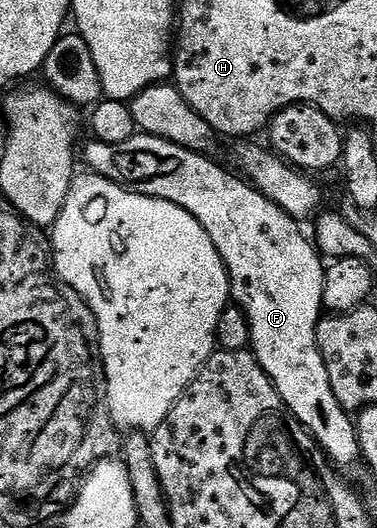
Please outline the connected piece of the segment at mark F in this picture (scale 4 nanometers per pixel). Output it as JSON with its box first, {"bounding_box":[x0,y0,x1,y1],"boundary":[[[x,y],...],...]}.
{"bounding_box":[81,134,361,470],"boundary":[[[136,134],[130,136],[129,138],[125,138],[125,142],[121,142],[120,144],[106,144],[105,142],[101,142],[97,139],[92,139],[90,141],[91,145],[88,146],[84,152],[81,152],[81,156],[87,159],[87,164],[92,173],[96,176],[103,176],[106,180],[111,180],[114,184],[121,184],[124,188],[131,189],[132,192],[140,192],[141,194],[145,194],[146,196],[152,196],[153,198],[161,198],[162,200],[168,200],[169,202],[173,202],[173,206],[181,206],[185,210],[189,210],[189,214],[193,214],[193,218],[197,218],[197,222],[201,222],[201,226],[205,226],[205,234],[209,234],[209,238],[213,238],[213,242],[217,246],[217,254],[221,254],[221,258],[225,262],[225,266],[227,267],[227,273],[231,275],[231,294],[234,300],[234,303],[238,305],[238,307],[242,308],[245,315],[247,315],[247,325],[251,328],[251,339],[249,341],[249,348],[250,351],[255,353],[255,357],[257,358],[257,362],[263,369],[265,370],[265,374],[271,379],[273,382],[273,386],[277,390],[277,394],[281,394],[281,398],[285,402],[285,406],[289,411],[291,411],[294,416],[297,418],[297,422],[301,422],[301,426],[305,426],[305,430],[315,439],[318,443],[320,448],[322,448],[324,454],[327,456],[328,460],[331,461],[332,465],[336,469],[344,470],[343,468],[351,468],[354,466],[355,463],[360,463],[361,460],[361,453],[359,450],[359,429],[357,427],[356,421],[352,419],[352,417],[348,414],[346,410],[341,406],[341,402],[337,402],[337,394],[333,394],[333,386],[329,386],[329,370],[325,370],[325,358],[321,358],[321,350],[317,350],[317,334],[315,331],[317,330],[317,326],[319,325],[321,317],[324,315],[325,309],[323,306],[323,274],[325,271],[325,260],[324,257],[321,255],[319,249],[313,243],[312,237],[310,235],[307,236],[305,233],[302,232],[300,221],[296,220],[295,217],[290,216],[289,214],[285,214],[285,210],[281,210],[281,206],[277,206],[273,203],[269,198],[265,198],[265,194],[261,194],[257,191],[257,189],[250,184],[242,175],[236,174],[234,176],[231,172],[226,172],[225,169],[222,168],[221,165],[218,164],[215,160],[210,160],[210,155],[204,154],[202,152],[194,152],[193,150],[189,150],[188,148],[182,148],[181,146],[177,146],[173,142],[169,142],[165,138],[157,138],[156,136],[149,136],[146,134]]]}

